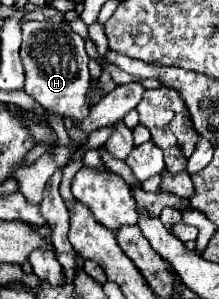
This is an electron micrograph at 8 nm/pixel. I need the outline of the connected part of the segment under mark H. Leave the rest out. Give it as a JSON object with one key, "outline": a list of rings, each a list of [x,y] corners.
{"outline":[[[28,21],[22,23],[22,63],[26,71],[24,91],[40,103],[44,109],[52,109],[56,113],[70,115],[74,123],[86,117],[86,93],[90,89],[88,75],[88,53],[84,51],[84,39],[76,35],[66,23],[52,21]]]}

